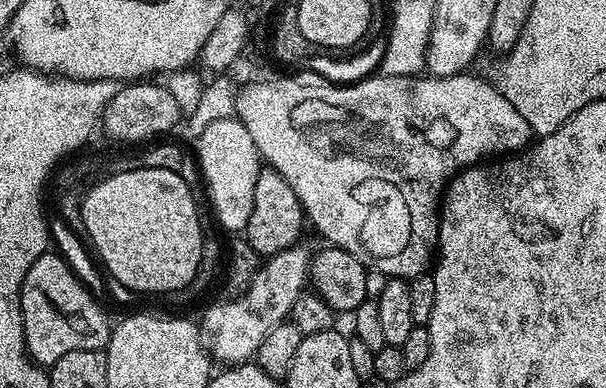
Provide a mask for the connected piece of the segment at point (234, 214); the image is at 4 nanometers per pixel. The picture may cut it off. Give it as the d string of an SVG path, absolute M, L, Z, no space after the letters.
M233 116L219 118L211 122L207 130L203 130L203 134L195 137L195 144L197 144L196 163L199 165L199 175L203 181L204 191L209 191L209 204L213 207L214 218L231 232L230 234L244 233L251 218L251 206L255 206L255 178L259 178L263 167L255 142L251 142L251 134L247 134L247 126Z

